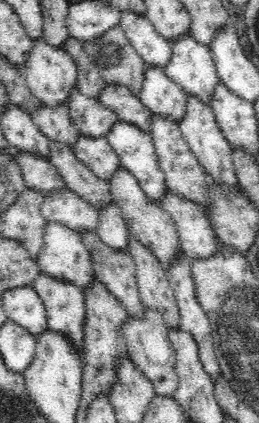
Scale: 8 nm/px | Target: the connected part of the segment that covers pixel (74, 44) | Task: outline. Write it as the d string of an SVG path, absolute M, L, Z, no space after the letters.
M70 36L62 47L77 64L76 82L78 90L86 97L99 99L101 91L105 88L107 82L99 73L96 65L90 60L90 57L84 52L82 43Z

